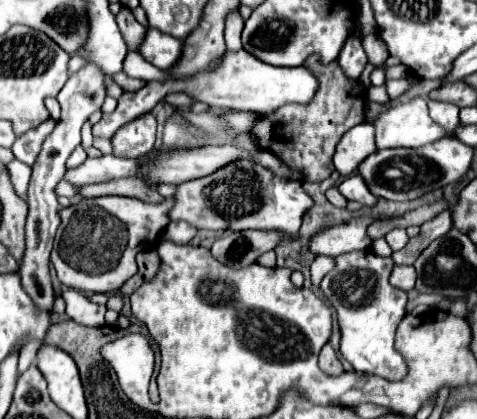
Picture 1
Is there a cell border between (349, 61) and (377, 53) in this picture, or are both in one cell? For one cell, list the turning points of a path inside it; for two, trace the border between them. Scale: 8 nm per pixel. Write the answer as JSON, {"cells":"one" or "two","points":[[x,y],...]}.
{"cells":"two","points":[[361,37],[364,50],[368,55],[369,62]]}

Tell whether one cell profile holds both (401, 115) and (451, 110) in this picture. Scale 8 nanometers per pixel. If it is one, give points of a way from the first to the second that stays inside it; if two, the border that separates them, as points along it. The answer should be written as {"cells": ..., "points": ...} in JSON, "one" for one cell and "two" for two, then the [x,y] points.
{"cells":"two","points":[[427,98],[427,107],[432,120],[435,120],[445,129],[452,131]]}

